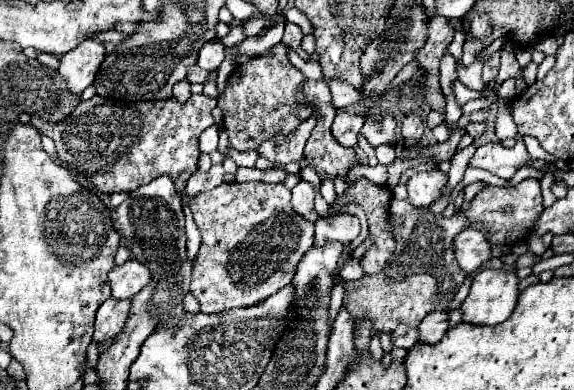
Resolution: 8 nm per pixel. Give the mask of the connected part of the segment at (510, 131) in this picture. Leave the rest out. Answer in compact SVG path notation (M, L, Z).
M506 100L498 102L500 110L498 110L498 118L495 121L495 133L500 141L513 138L518 134L516 124L514 124L510 112L506 110L506 104L508 104Z

